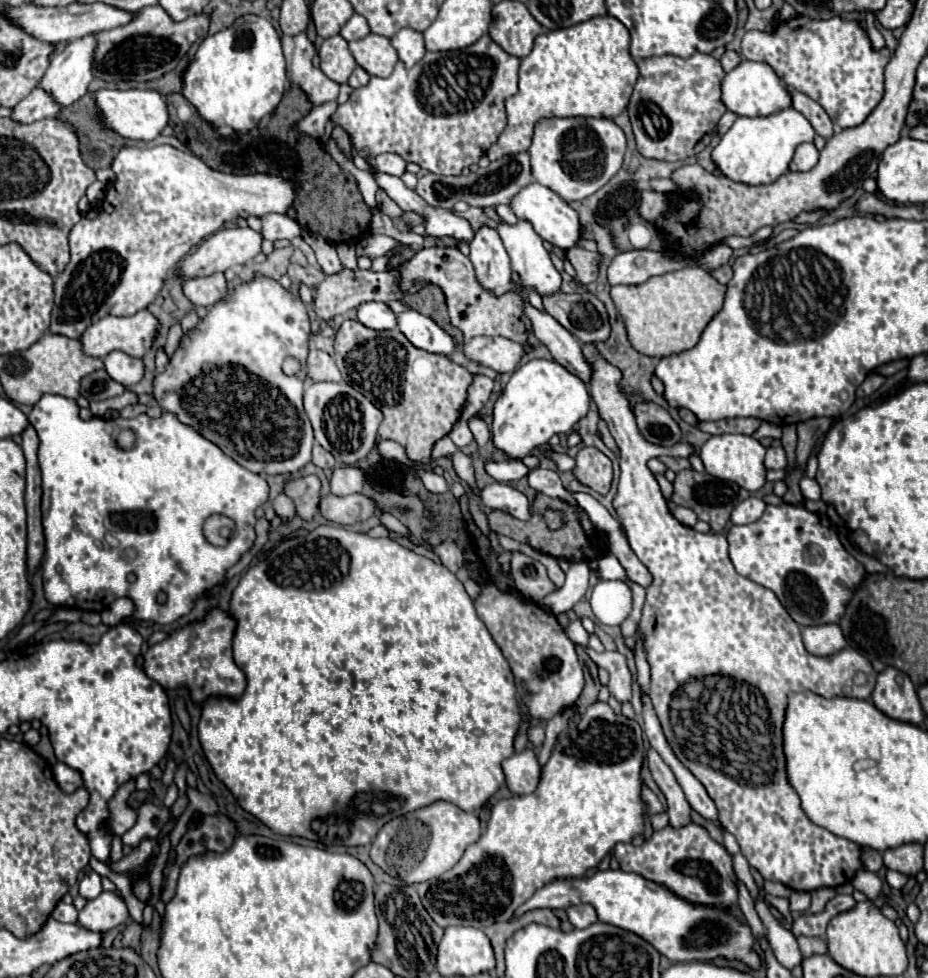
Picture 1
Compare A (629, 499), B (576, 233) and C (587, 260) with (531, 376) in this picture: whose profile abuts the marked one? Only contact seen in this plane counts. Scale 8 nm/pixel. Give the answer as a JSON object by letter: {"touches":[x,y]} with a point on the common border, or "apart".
{"A":{"touches":[589,394]},"B":"apart","C":"apart"}

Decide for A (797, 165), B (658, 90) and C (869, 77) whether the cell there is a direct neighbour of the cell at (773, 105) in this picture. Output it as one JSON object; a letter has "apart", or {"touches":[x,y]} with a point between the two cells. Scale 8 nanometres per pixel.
{"A":"apart","B":{"touches":[720,93]},"C":{"touches":[769,67]}}

